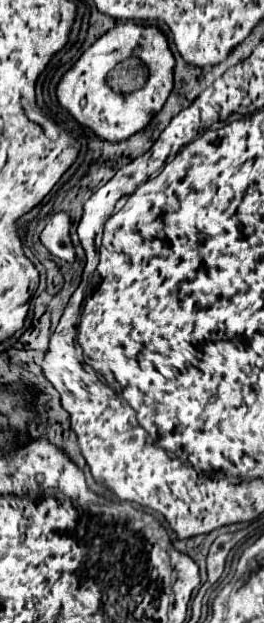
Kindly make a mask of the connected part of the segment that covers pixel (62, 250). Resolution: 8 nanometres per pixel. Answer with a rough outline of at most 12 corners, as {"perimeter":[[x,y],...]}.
{"perimeter":[[56,212],[40,234],[52,256],[74,262],[70,216]]}

